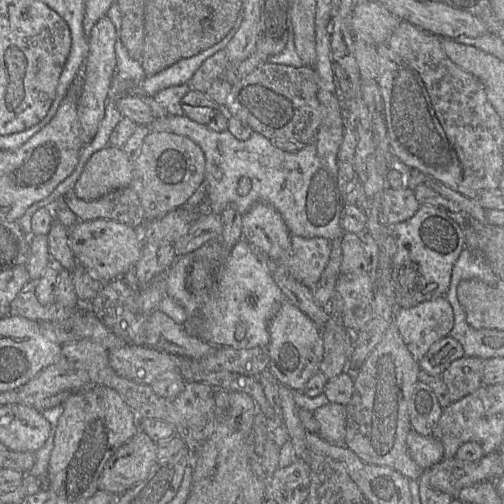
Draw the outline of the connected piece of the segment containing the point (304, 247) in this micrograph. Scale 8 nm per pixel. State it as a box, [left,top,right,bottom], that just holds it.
[284,235,330,288]

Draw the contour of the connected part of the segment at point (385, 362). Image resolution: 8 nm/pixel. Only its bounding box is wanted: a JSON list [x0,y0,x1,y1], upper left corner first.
[344,321,421,480]

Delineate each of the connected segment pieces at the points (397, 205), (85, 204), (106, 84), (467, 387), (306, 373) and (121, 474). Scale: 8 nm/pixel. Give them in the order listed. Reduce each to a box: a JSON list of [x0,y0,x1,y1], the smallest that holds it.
[[381,187,420,226],[64,187,145,228],[77,16,116,145],[440,357,484,403],[268,300,324,391],[98,430,157,495]]

